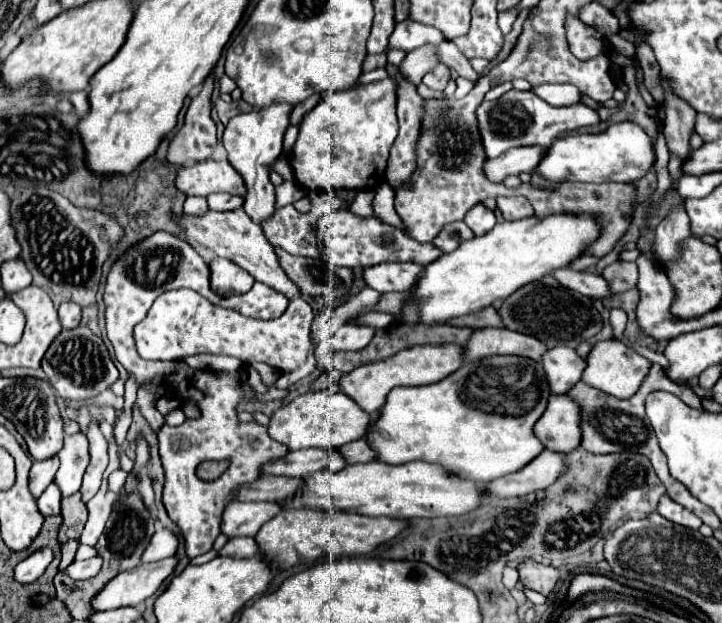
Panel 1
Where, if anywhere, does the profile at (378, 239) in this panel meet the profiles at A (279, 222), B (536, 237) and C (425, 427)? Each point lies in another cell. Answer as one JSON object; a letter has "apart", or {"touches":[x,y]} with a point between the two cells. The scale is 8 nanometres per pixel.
{"A":{"touches":[317,238]},"B":{"touches":[434,260]},"C":"apart"}

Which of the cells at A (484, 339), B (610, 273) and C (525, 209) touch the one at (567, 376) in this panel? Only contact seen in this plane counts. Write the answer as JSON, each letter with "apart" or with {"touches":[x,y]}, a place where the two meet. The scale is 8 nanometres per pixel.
{"A":{"touches":[544,353]},"B":"apart","C":"apart"}

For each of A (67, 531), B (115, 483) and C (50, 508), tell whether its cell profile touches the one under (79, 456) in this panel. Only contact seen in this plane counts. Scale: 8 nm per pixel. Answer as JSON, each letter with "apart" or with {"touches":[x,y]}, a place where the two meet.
{"A":{"touches":[70,495]},"B":"apart","C":{"touches":[58,488]}}

